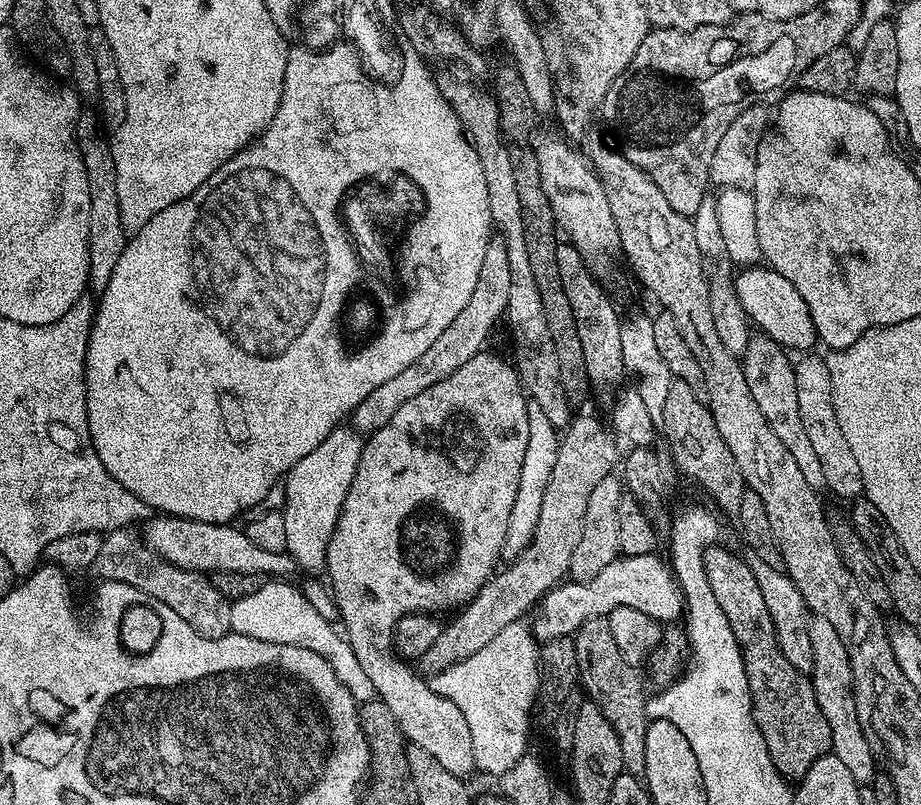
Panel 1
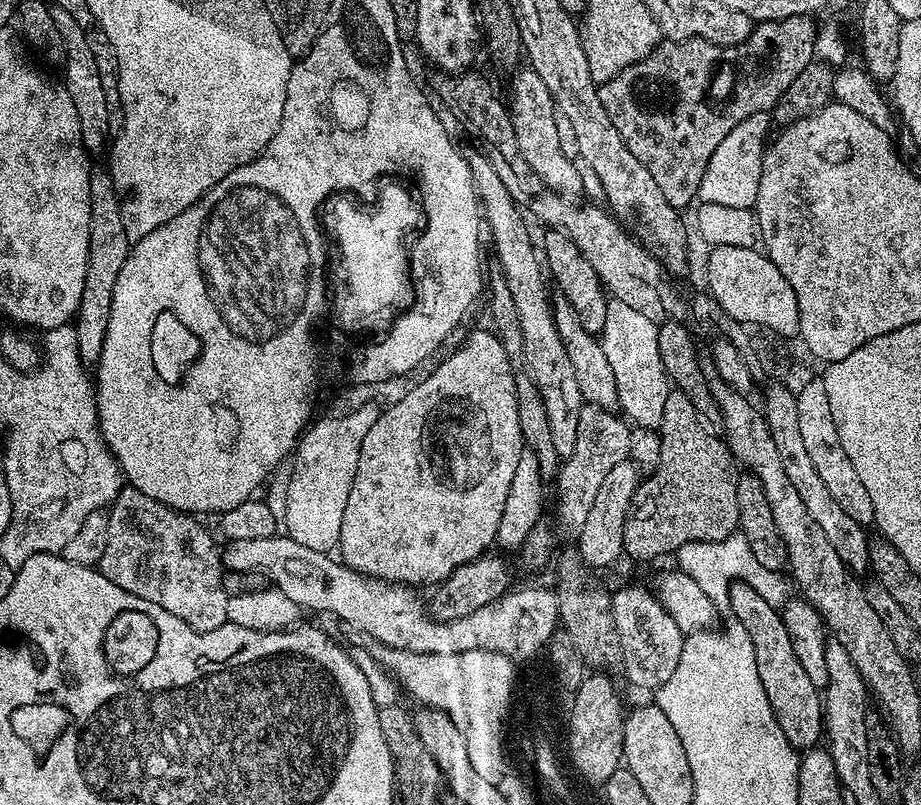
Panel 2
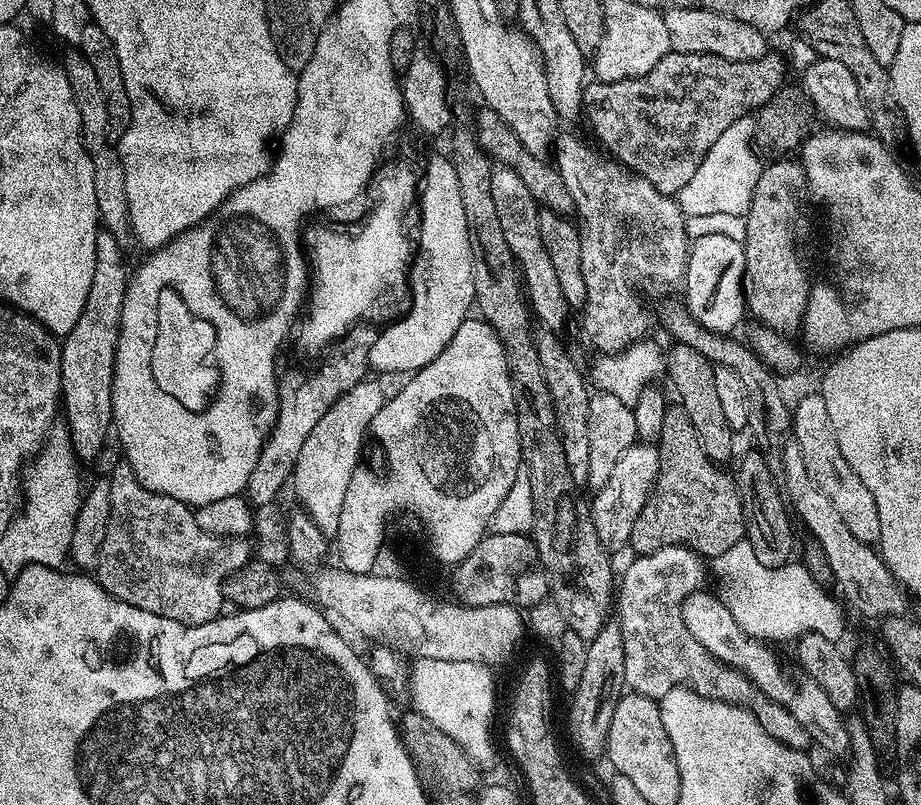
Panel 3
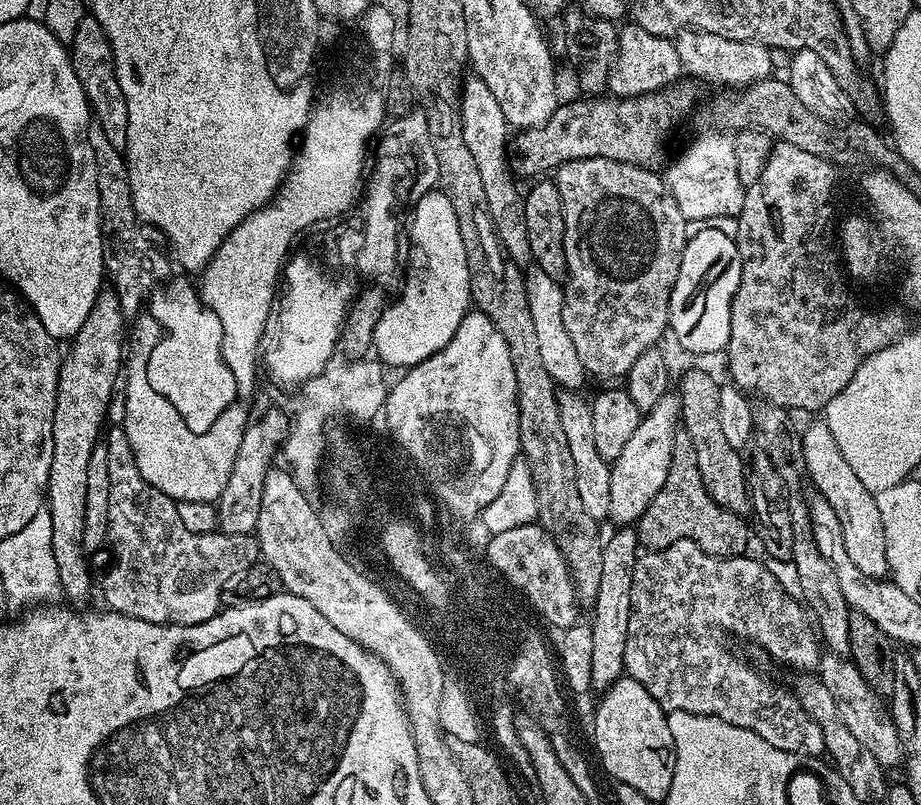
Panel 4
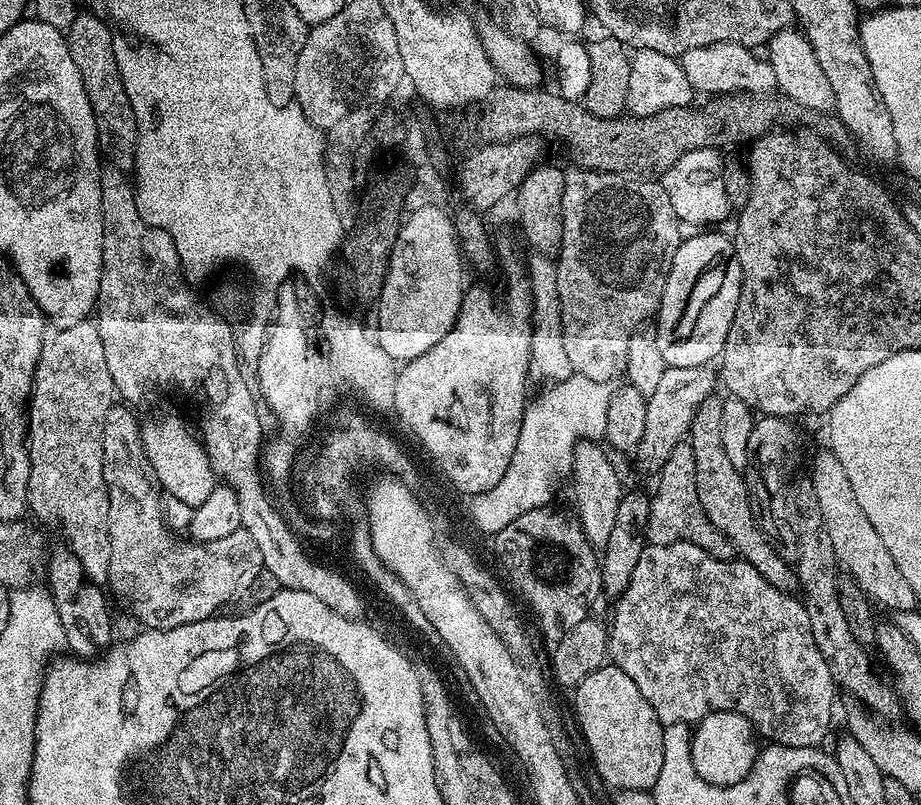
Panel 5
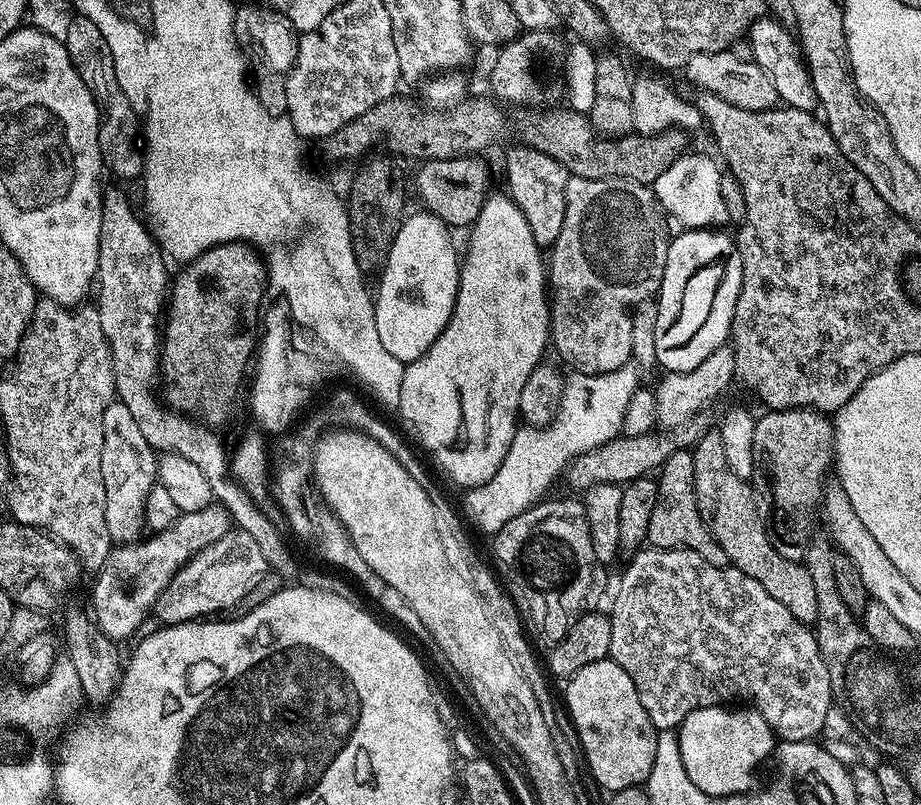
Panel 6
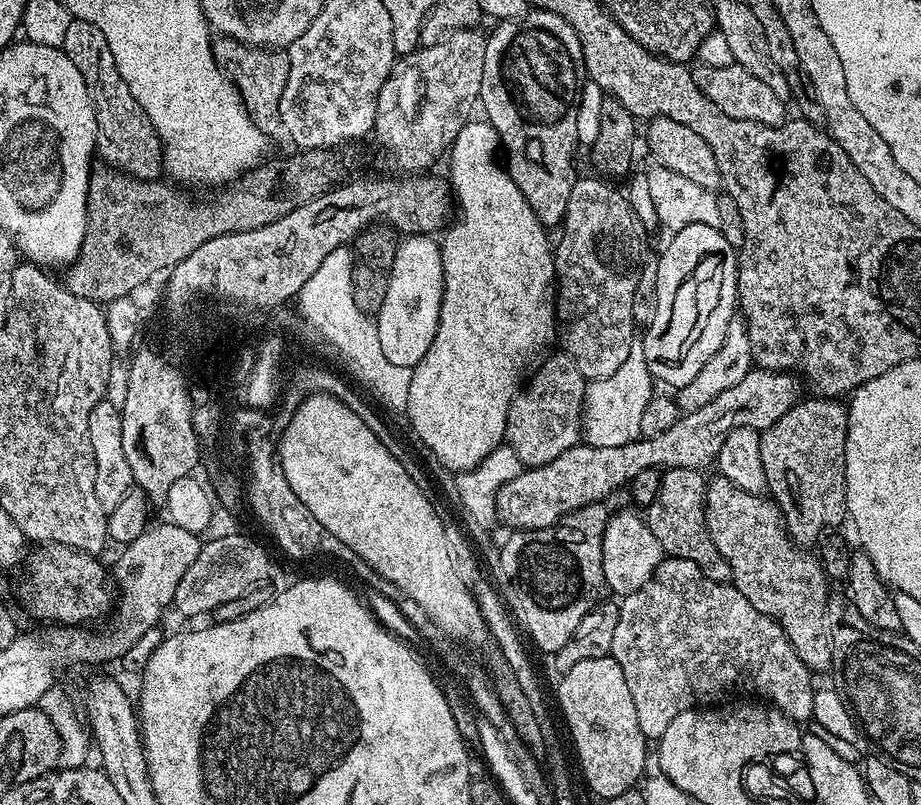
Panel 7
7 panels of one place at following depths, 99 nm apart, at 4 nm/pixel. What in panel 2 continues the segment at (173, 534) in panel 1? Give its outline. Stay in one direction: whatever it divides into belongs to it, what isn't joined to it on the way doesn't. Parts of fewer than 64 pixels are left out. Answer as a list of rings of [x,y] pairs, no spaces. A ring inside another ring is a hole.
[[[277,534],[272,538],[242,538],[231,541],[223,549],[222,559],[225,569],[229,572],[261,572],[268,576],[269,581],[279,592],[286,594],[290,602],[294,602],[301,610],[307,610],[312,614],[320,614],[320,596],[324,596],[324,588],[328,588],[328,596],[332,596],[332,559],[326,552],[310,550],[299,542],[294,542],[286,534]]]

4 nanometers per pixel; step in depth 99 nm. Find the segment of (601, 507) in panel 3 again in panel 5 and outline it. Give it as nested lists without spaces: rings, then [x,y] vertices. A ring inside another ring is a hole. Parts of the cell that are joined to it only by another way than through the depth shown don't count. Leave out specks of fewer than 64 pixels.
[[[707,364],[685,368],[666,368],[655,393],[646,398],[648,402],[646,430],[642,434],[642,442],[638,449],[642,467],[649,468],[652,474],[659,473],[666,458],[670,458],[670,450],[674,450],[674,446],[682,443],[691,433],[694,414],[698,414],[698,406],[702,406],[705,398],[713,395],[715,388],[712,387],[715,384],[718,384],[717,369]]]

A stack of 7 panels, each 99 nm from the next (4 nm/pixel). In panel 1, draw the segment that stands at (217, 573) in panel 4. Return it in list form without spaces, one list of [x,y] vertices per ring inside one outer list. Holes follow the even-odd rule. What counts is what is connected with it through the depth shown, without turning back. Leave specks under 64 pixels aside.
[[[119,528],[107,533],[102,542],[102,550],[98,550],[98,558],[94,558],[92,568],[100,575],[101,581],[122,582],[126,586],[134,586],[142,594],[152,596],[158,602],[170,606],[182,622],[208,640],[217,640],[227,636],[232,631],[230,614],[232,605],[212,585],[211,579],[205,573],[182,570],[170,562],[166,562],[154,550],[144,543],[141,533],[128,528]]]

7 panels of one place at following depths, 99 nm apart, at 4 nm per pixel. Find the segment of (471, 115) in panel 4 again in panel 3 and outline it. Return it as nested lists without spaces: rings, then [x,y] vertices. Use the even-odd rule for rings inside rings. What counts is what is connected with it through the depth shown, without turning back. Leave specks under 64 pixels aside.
[[[503,166],[493,167],[490,194],[494,198],[494,210],[498,210],[498,222],[502,222],[502,235],[506,237],[506,246],[510,246],[510,254],[514,254],[516,267],[520,269],[533,313],[537,317],[549,316],[552,320],[566,319],[570,306],[562,294],[562,286],[558,286],[558,274],[554,274],[550,254],[546,254],[546,246],[542,246],[542,230],[538,230],[541,205],[537,204],[534,194],[526,190],[522,178],[518,178],[514,170]]]

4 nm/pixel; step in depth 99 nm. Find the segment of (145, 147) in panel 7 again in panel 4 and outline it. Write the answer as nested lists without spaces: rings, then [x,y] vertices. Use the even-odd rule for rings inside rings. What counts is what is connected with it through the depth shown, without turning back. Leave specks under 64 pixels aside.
[[[86,14],[82,18],[82,22],[78,22],[78,30],[74,33],[70,45],[70,55],[78,82],[88,96],[94,122],[98,126],[102,126],[102,134],[106,134],[110,146],[122,150],[126,146],[126,126],[128,125],[126,98],[122,94],[122,86],[118,86],[116,63],[112,47],[106,38],[106,30],[102,30],[102,26],[92,15]]]

